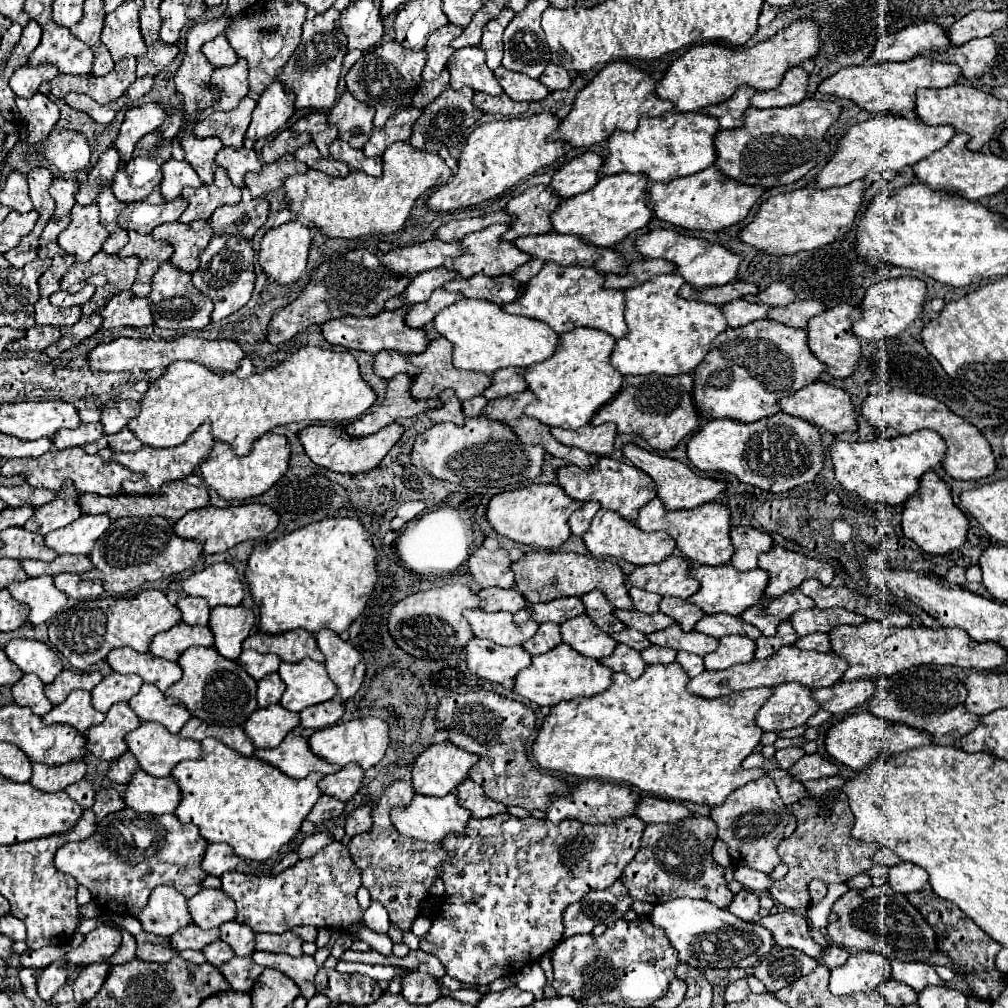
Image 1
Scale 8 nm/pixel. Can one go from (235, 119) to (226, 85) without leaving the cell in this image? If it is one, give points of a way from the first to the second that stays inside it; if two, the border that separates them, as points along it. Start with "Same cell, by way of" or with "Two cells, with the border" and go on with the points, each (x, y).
Two cells, with the border (195, 122), (198, 123), (201, 119), (207, 118), (210, 114), (215, 114), (219, 111), (227, 112), (233, 110), (242, 101), (242, 98), (250, 94)

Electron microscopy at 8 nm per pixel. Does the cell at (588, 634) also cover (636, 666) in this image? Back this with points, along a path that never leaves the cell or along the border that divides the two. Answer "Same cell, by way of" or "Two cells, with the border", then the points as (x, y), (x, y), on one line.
Two cells, with the border (600, 660), (602, 658), (606, 658), (606, 656), (611, 656), (614, 653), (614, 650), (616, 650), (616, 646), (619, 643)

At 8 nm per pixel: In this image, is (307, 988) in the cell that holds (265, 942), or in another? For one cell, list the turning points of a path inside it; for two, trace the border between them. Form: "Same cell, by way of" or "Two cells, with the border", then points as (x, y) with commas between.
Two cells, with the border (256, 951), (269, 952), (272, 954), (288, 954), (288, 956), (293, 957), (302, 956), (303, 954)

